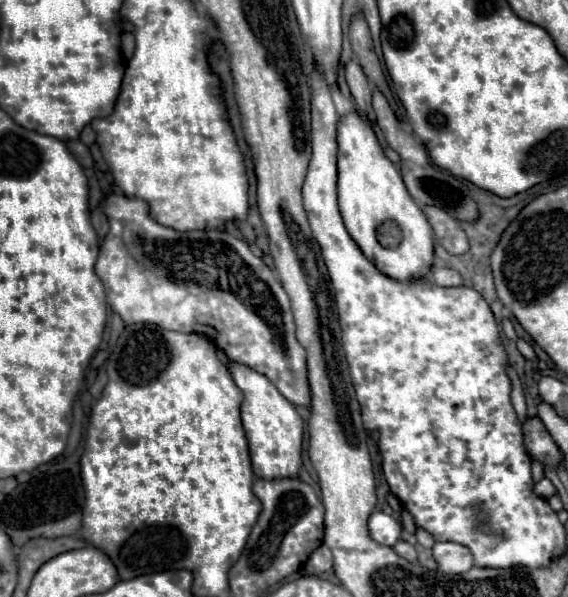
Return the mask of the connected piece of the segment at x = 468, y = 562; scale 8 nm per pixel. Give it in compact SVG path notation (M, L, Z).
M437 542L433 546L433 558L437 562L437 570L445 574L463 574L473 568L471 552L457 542Z

